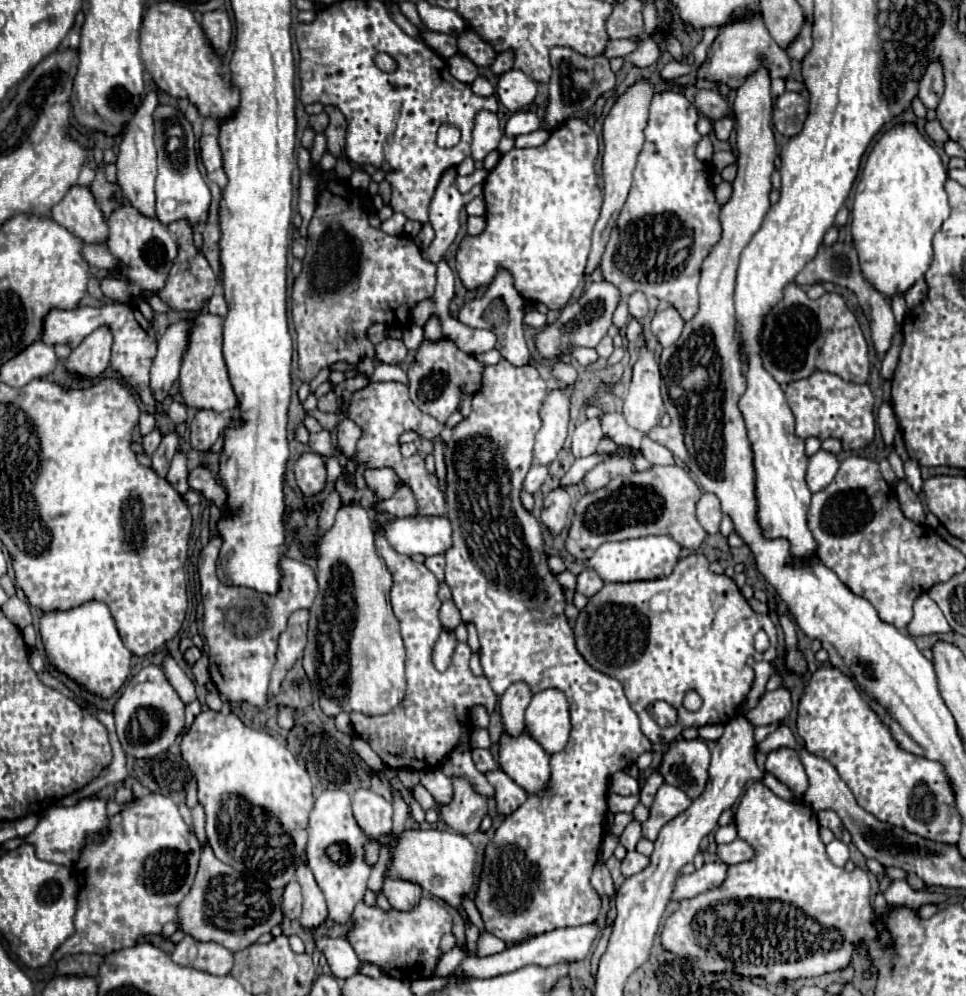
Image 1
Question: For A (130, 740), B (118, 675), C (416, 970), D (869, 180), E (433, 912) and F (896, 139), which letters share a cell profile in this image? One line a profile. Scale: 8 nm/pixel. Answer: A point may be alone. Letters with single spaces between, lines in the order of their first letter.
A
B
C E
D F

